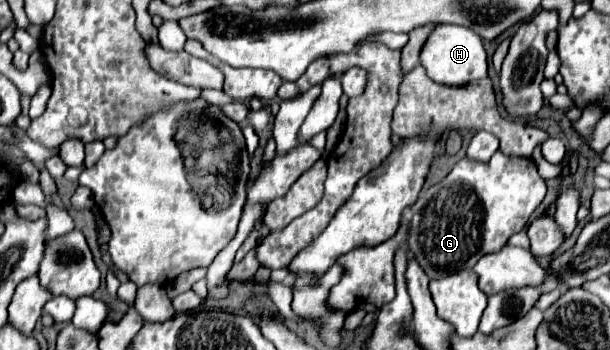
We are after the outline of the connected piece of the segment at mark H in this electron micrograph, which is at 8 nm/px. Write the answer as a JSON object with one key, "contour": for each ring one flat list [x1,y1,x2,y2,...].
{"contour":[[439,24,421,52,421,64,427,70,427,76,439,84,447,86,463,86,471,80,487,78,487,52,483,48,483,40,471,32,471,28,459,28,451,24]]}

